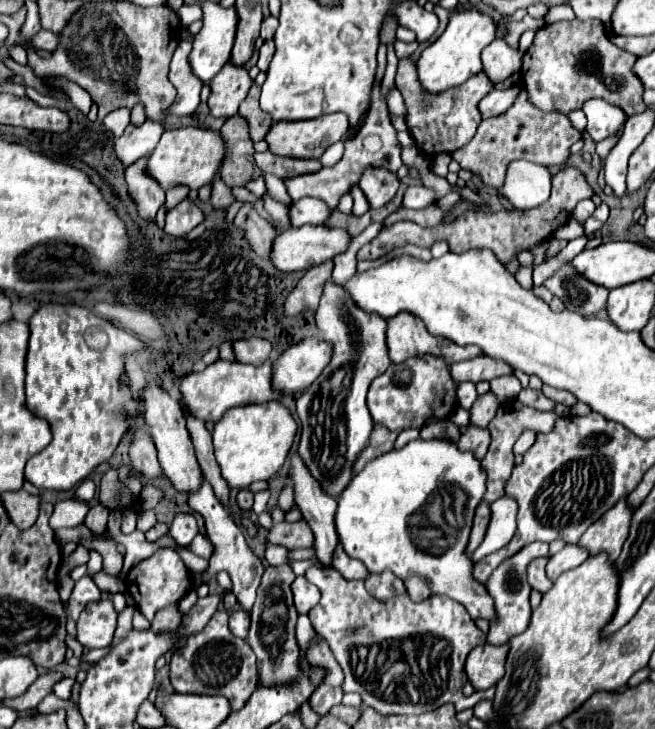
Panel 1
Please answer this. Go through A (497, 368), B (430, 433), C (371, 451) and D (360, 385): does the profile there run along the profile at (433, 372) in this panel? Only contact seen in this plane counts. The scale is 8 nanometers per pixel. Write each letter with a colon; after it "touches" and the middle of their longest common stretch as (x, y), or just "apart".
A: touches (451, 375)
B: touches (433, 421)
C: touches (386, 426)
D: touches (367, 392)

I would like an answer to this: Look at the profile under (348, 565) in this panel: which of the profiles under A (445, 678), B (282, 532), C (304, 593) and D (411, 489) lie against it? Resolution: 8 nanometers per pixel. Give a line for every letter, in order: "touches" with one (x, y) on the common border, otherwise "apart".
A: touches (345, 577)
B: apart
C: apart
D: touches (353, 557)

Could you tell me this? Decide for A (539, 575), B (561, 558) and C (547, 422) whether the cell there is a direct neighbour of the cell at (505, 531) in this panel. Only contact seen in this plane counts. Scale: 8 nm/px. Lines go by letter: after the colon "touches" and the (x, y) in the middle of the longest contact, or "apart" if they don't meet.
A: apart
B: apart
C: touches (496, 499)

